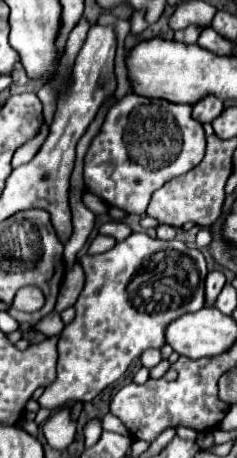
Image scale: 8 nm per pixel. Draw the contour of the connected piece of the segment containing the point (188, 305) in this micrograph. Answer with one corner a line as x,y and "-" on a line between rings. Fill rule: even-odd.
132,233
124,241
116,243
114,249
102,255
80,257
86,281
84,289
76,301
76,317
64,327
58,341
58,375
52,385
44,389
38,403
46,409
58,409
68,401
92,401
110,383
120,379
128,365
138,359
144,349
160,349
164,345
164,329
174,317
182,313
192,313
204,307
204,279
206,279
206,259
200,251
190,249
186,243
172,239
160,241
150,239
146,233

